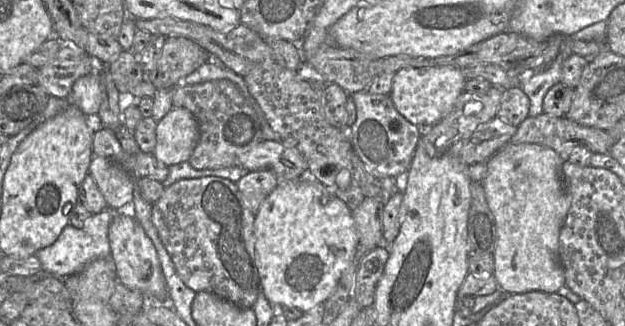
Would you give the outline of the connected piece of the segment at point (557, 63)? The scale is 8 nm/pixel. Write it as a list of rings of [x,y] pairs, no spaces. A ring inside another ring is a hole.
[[[563,40],[561,49],[555,60],[546,68],[534,72],[529,81],[522,85],[522,90],[530,98],[529,117],[535,117],[543,112],[543,100],[547,91],[561,80],[563,61],[573,52]]]

